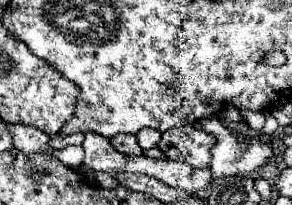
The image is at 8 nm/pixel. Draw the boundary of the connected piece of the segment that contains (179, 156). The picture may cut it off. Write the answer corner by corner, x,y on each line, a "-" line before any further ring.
181,126
161,136
159,148
167,158
181,160
193,168
207,168
215,142
213,134
197,130
195,126

